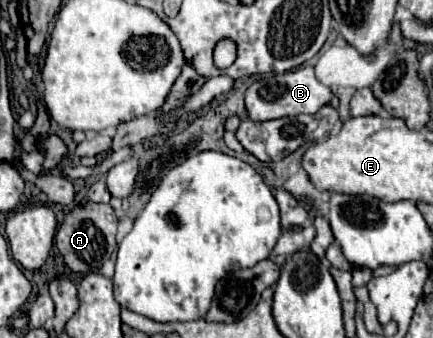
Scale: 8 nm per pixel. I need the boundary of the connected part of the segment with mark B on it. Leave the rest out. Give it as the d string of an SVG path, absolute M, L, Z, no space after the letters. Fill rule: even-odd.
M301 66L285 74L255 80L245 92L245 106L247 106L247 114L251 120L273 120L273 118L295 116L295 114L313 114L325 104L329 104L331 98L333 98L331 88L317 80L315 68Z

